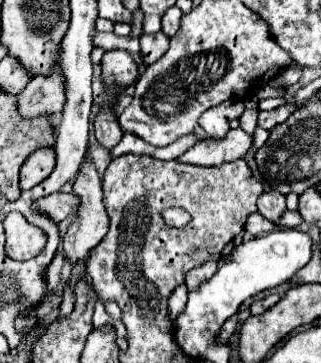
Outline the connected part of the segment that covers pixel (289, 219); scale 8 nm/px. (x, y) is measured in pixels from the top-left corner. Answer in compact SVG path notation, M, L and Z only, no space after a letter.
M285 212L283 216L281 216L281 220L279 222L275 222L275 226L285 226L285 228L295 228L295 226L299 226L299 224L303 224L305 220L303 220L303 216L299 214L299 212Z

